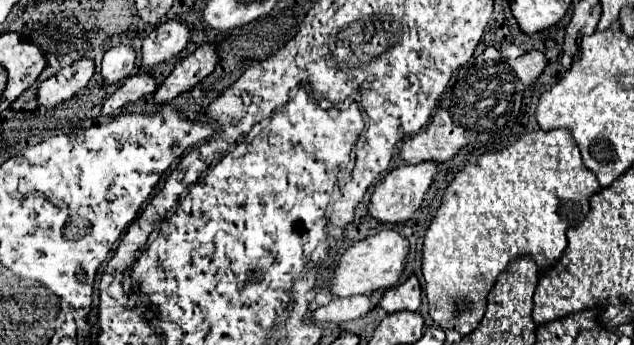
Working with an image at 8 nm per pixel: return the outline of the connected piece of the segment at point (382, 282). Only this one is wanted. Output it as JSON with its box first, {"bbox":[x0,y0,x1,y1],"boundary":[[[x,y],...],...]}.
{"bbox":[331,230,409,296],"boundary":[[[381,230],[357,244],[353,244],[339,260],[337,270],[331,274],[331,292],[333,296],[355,296],[355,294],[371,294],[375,290],[393,288],[405,268],[405,260],[409,254],[409,240],[401,236],[397,230]]]}

